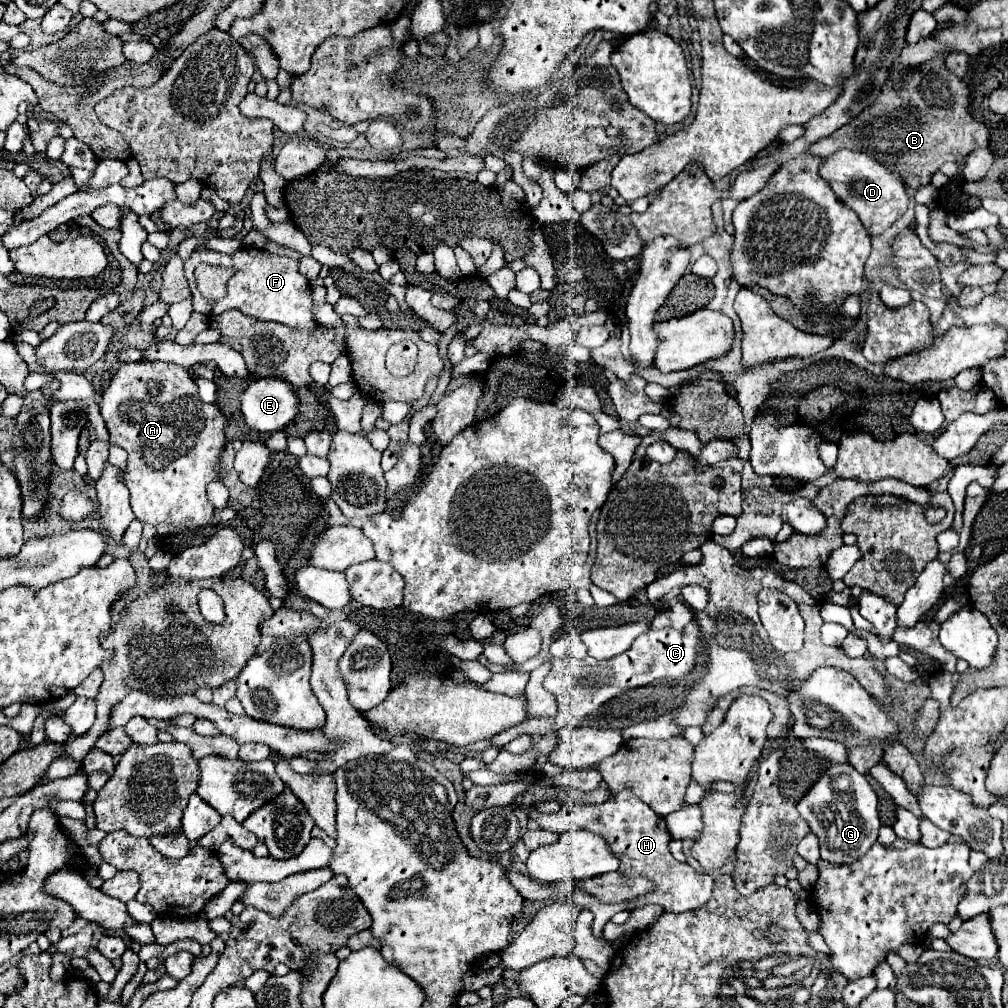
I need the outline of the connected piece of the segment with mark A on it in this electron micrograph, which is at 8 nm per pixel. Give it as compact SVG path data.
M126 362L122 364L122 368L112 376L110 380L110 386L102 392L102 402L100 402L100 412L102 412L102 418L106 422L106 428L110 432L110 444L114 446L120 446L128 452L128 466L124 470L126 474L126 484L128 484L128 490L130 490L130 504L132 504L132 510L136 514L138 520L146 522L146 524L172 524L172 526L190 526L190 528L204 528L210 524L212 520L212 514L214 514L214 504L208 500L206 496L206 486L216 478L216 460L220 456L220 448L224 448L224 414L216 408L216 406L210 406L210 404L204 404L198 396L198 388L188 372L188 368L184 366L178 366L178 364L168 364L168 362Z

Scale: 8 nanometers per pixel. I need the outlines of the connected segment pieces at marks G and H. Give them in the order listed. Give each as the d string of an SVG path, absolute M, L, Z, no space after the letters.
M830 764L820 780L798 802L798 812L810 824L810 830L820 840L822 860L830 864L852 864L864 856L878 838L878 796L866 776L850 764Z
M624 788L616 794L612 794L602 804L564 804L556 814L542 814L536 808L526 808L526 814L530 820L536 820L544 830L564 834L568 830L590 830L608 840L608 846L616 856L620 856L620 872L624 876L648 876L654 880L656 888L654 892L642 896L636 900L638 906L646 904L658 904L666 912L686 912L700 908L708 902L714 880L712 876L704 876L690 868L688 864L678 862L670 850L670 832L666 828L664 818L660 818L648 804L636 798L636 794L630 788Z

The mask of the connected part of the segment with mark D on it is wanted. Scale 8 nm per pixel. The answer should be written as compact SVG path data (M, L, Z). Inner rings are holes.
M834 152L822 164L820 174L830 182L836 196L860 216L868 234L880 234L882 230L890 228L908 208L908 194L900 176L864 152Z

